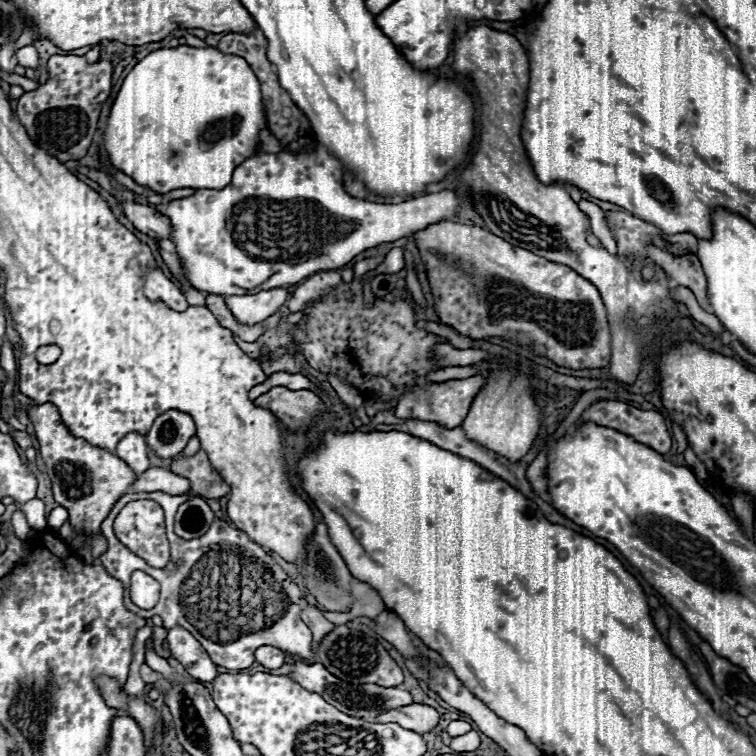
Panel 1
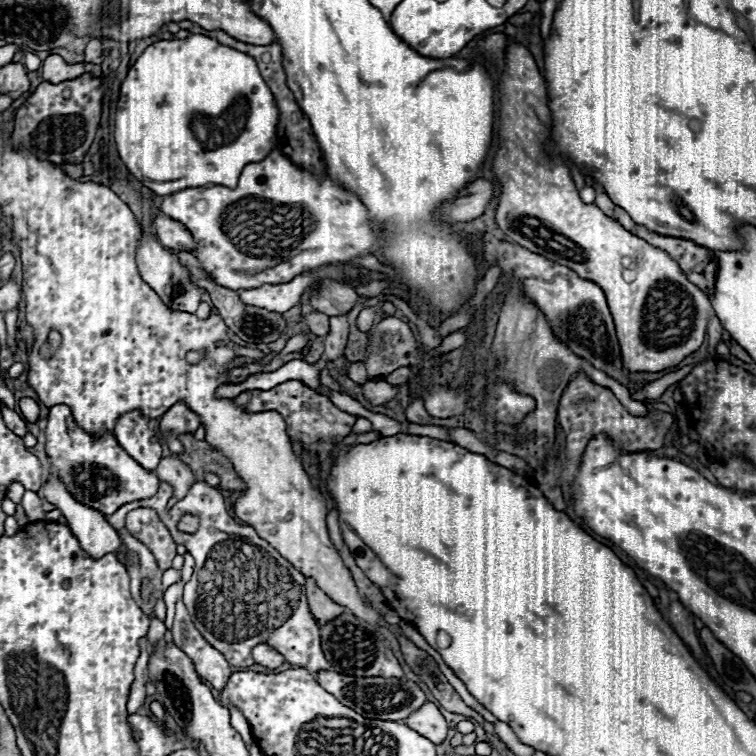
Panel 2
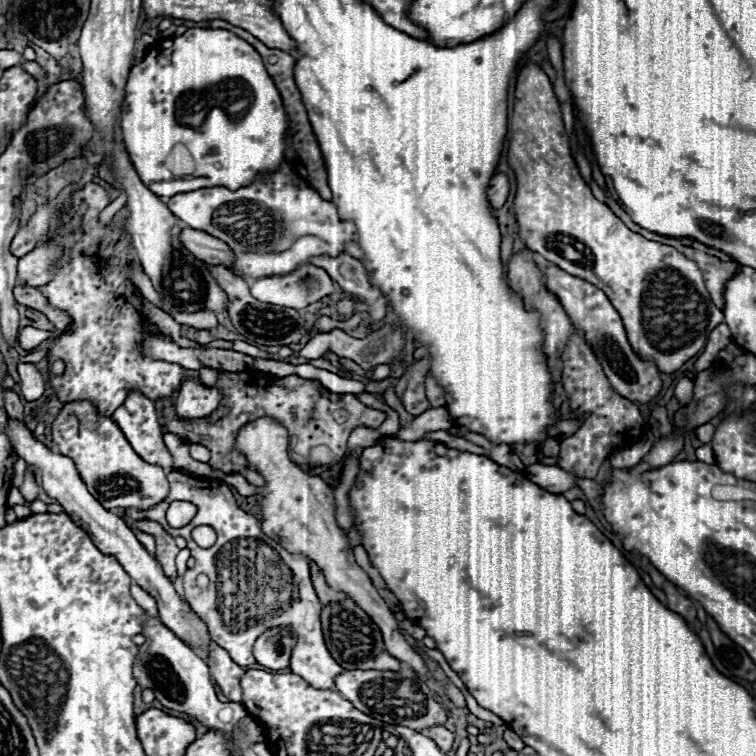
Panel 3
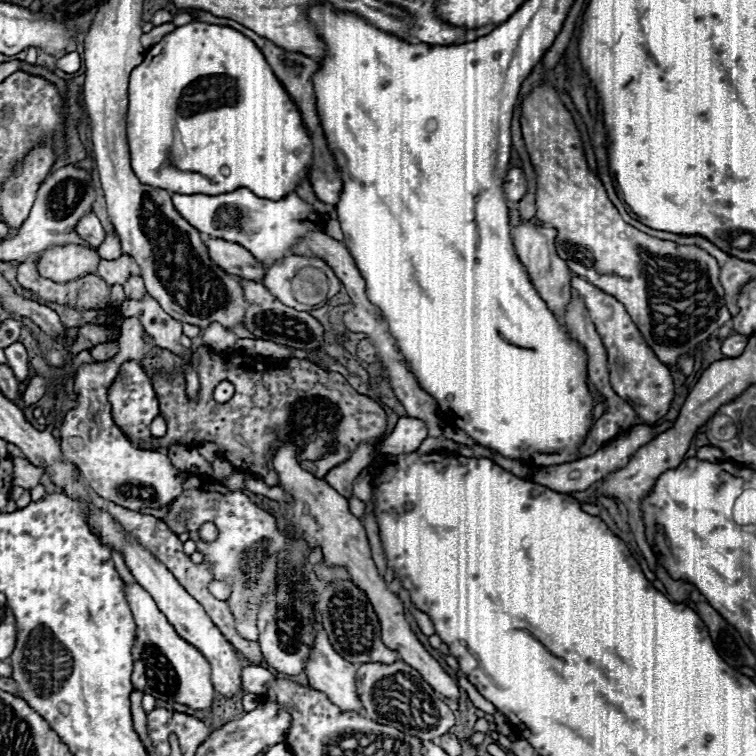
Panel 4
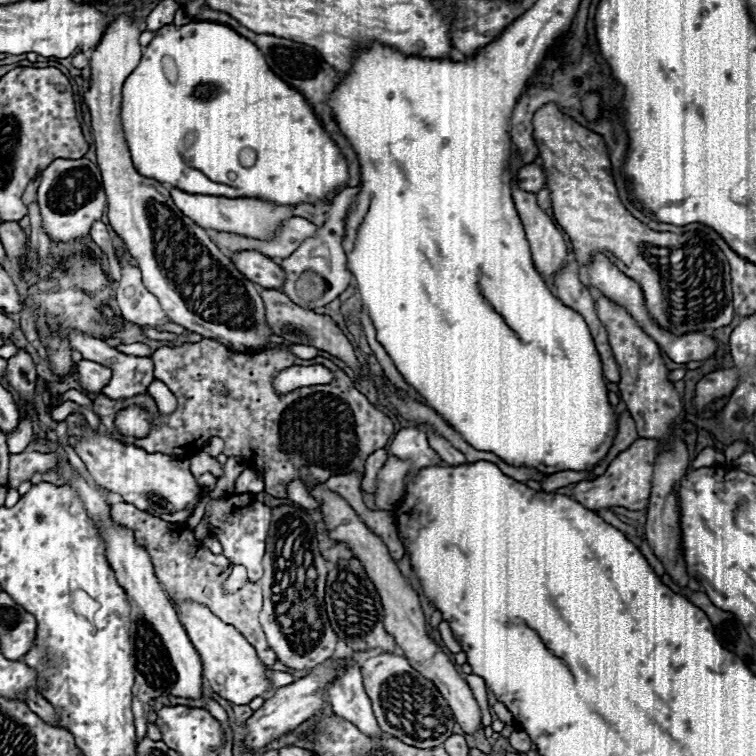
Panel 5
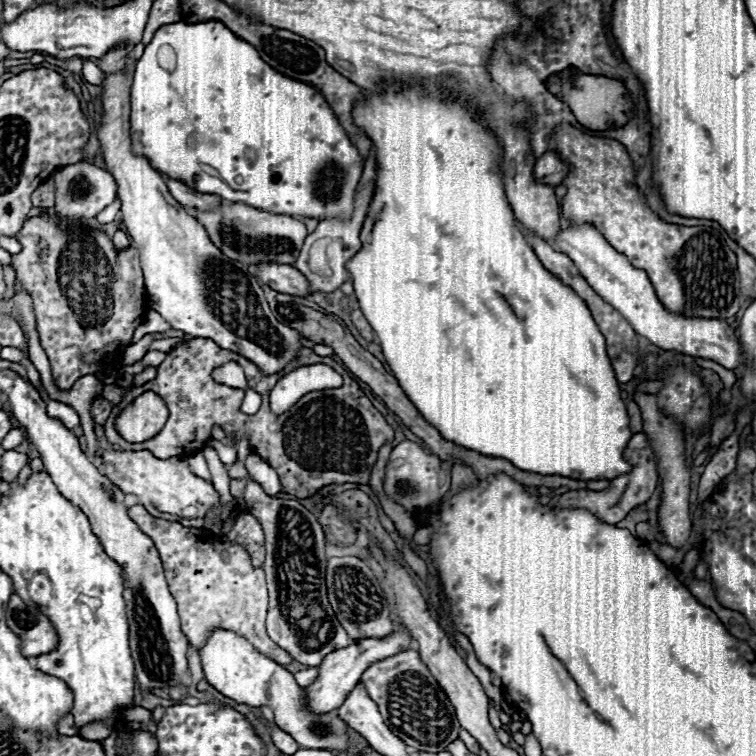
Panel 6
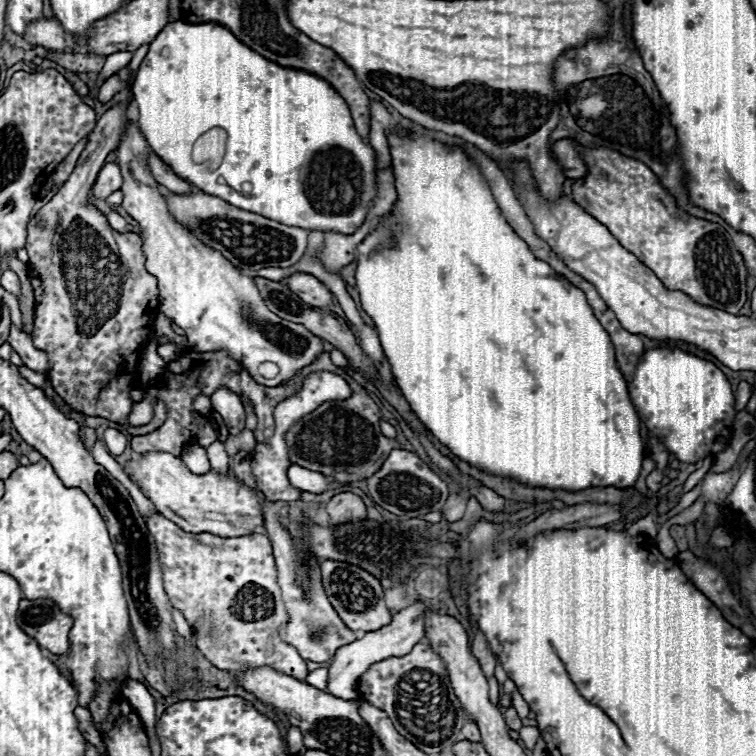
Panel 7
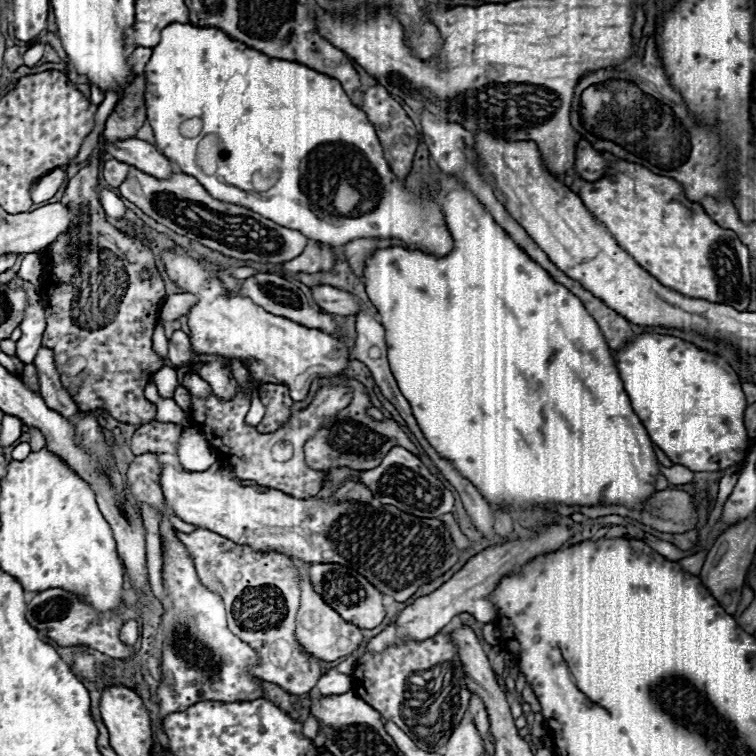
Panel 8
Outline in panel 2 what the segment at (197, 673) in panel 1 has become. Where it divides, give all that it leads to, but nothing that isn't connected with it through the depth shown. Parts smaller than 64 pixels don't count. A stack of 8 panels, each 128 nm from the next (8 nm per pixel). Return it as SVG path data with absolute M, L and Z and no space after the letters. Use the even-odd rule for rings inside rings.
M182 598L176 602L176 618L172 626L172 636L174 636L174 644L192 658L196 672L200 672L200 676L208 680L216 690L224 690L234 670L226 662L226 658L214 646L210 646L204 640L204 636L198 632Z

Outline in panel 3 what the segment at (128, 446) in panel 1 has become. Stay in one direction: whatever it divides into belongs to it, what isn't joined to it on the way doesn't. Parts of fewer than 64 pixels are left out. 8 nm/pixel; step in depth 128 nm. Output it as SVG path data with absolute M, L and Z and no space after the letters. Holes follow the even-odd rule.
M130 392L124 404L112 414L112 420L120 426L138 456L150 464L160 464L166 474L174 470L172 454L162 440L154 400L146 398L142 392Z

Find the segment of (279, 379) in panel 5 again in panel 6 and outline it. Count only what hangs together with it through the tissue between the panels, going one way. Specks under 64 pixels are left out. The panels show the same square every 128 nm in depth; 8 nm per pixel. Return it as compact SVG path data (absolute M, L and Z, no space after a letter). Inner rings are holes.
M312 364L312 366L296 368L294 372L280 378L278 384L272 388L272 396L270 396L272 412L280 416L286 410L290 410L302 396L316 390L340 388L342 384L344 384L342 376L326 364Z

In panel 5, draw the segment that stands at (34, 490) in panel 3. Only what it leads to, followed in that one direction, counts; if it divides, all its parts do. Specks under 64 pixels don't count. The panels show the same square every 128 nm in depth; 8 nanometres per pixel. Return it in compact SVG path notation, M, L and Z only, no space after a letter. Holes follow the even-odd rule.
M80 360L78 376L80 376L80 386L86 392L98 394L112 378L112 370L108 366L102 366L102 364L90 362L90 360ZM88 426L82 428L86 434L80 438L76 452L84 460L90 476L96 484L102 488L116 492L124 498L124 502L134 504L136 508L144 512L158 512L158 514L180 514L178 522L184 522L196 504L200 502L200 486L196 478L190 472L190 462L182 458L168 458L166 454L148 454L142 448L126 446L114 438L100 436L98 432L92 432ZM22 452L11 454L9 458L8 487L17 488L28 480L34 472L46 472L56 468L57 453Z

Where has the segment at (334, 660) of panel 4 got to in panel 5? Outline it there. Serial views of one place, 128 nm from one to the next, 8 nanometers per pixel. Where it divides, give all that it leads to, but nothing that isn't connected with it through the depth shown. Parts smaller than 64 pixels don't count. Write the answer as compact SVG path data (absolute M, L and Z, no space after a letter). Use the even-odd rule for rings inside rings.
M352 664L330 684L328 696L334 714L358 726L368 738L380 738L384 734L374 718L370 698L364 692L358 664Z

